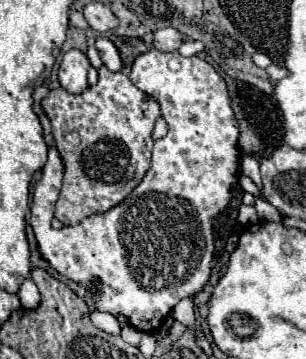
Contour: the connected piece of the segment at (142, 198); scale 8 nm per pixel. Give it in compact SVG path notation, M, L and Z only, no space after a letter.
M149 49L147 53L141 53L135 63L133 63L133 69L131 69L131 81L135 87L139 87L141 91L145 91L147 95L155 97L155 101L161 105L161 113L169 125L169 133L163 137L163 139L157 139L155 141L155 147L153 147L153 163L151 163L151 169L147 171L147 175L143 177L143 181L137 185L137 189L125 199L121 201L117 207L113 207L111 211L107 213L99 213L99 215L89 215L87 219L83 219L79 225L75 227L63 227L63 229L53 229L51 227L51 221L54 218L54 207L58 199L63 179L63 161L59 159L59 153L55 147L49 147L49 153L47 153L47 163L43 165L41 169L41 177L39 181L35 183L35 191L33 191L33 203L31 203L31 227L35 231L35 237L37 237L37 243L39 243L39 251L41 255L65 277L89 287L95 279L101 279L103 287L101 291L93 293L93 299L95 299L95 309L97 311L107 311L111 315L117 315L117 313L123 313L129 323L133 327L137 327L139 331L145 331L145 333L157 333L161 323L165 321L165 317L171 313L171 309L183 299L183 297L193 297L197 291L201 291L205 287L205 283L209 281L209 271L211 271L211 261L213 261L213 251L215 251L215 245L213 245L213 219L215 215L219 215L231 201L231 189L233 189L239 181L239 157L241 157L241 151L237 147L237 139L239 139L239 127L237 127L237 119L235 119L235 113L231 109L231 101L229 101L229 93L227 93L227 85L225 85L225 79L215 71L213 65L209 65L205 59L201 57L183 57L179 51L171 51L171 53L165 53L165 51L159 51L159 49Z

